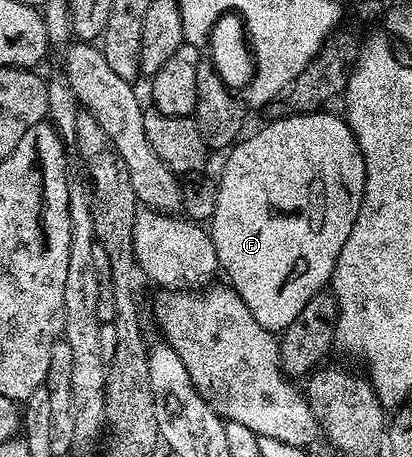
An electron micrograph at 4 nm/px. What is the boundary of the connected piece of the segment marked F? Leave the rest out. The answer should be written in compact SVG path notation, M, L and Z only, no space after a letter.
M328 112L269 120L257 133L249 132L227 150L224 170L218 176L218 203L210 221L216 260L219 268L228 272L231 288L265 323L280 321L285 326L298 319L313 292L331 282L338 255L342 255L354 219L358 219L364 198L364 156L347 120Z

